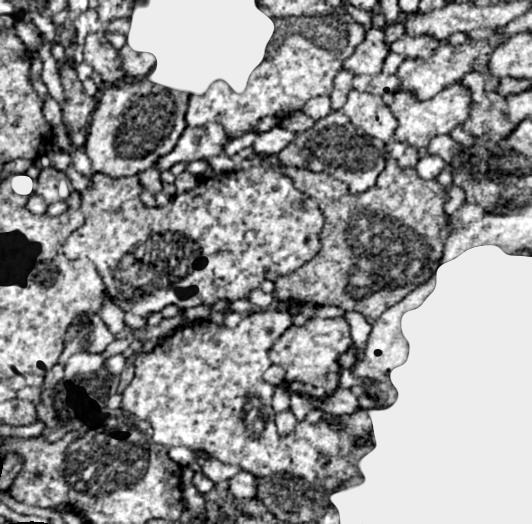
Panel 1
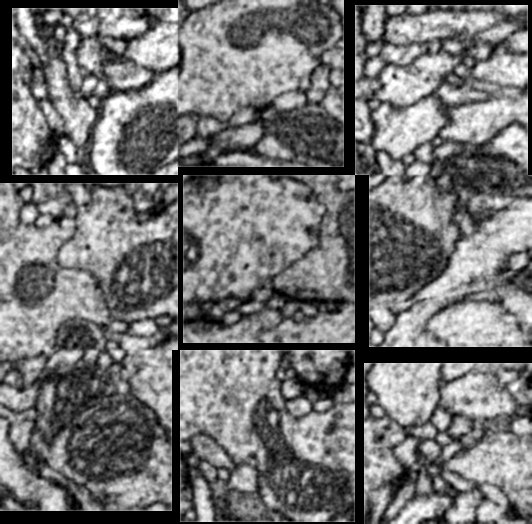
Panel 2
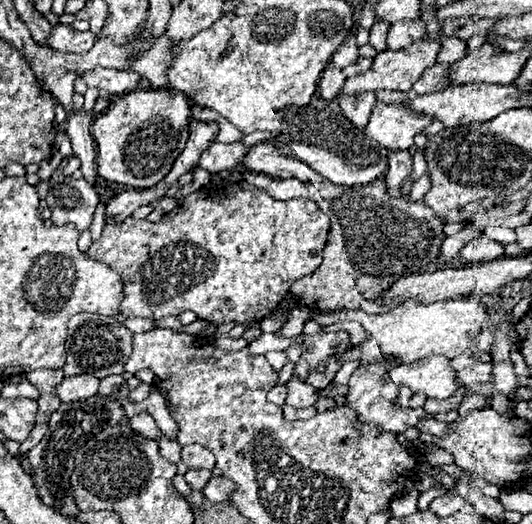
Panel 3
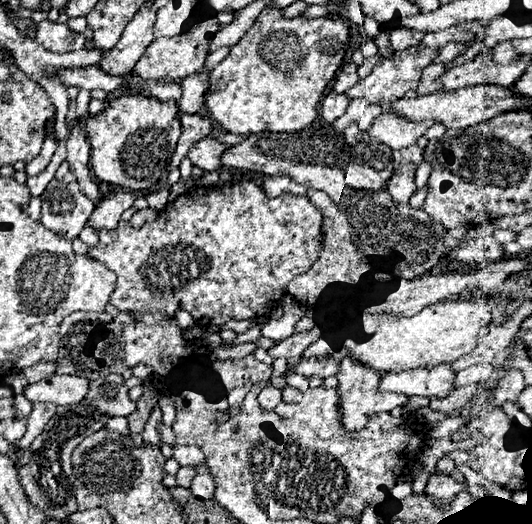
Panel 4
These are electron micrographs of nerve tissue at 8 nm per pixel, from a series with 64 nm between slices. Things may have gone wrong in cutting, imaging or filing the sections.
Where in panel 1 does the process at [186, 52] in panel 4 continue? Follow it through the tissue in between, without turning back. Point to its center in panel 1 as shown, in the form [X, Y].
[269, 61]

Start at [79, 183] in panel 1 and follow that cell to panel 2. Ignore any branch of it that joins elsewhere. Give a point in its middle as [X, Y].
[81, 195]

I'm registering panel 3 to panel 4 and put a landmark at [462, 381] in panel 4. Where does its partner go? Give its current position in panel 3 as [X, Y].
[456, 381]

